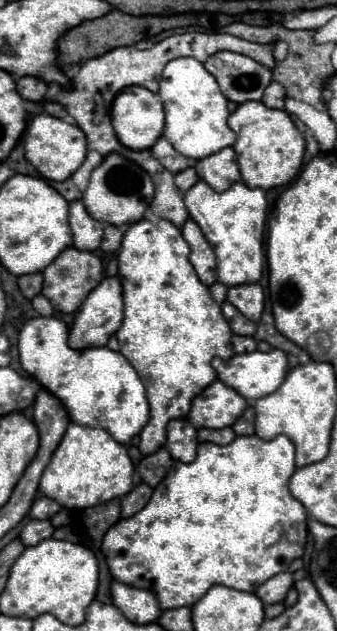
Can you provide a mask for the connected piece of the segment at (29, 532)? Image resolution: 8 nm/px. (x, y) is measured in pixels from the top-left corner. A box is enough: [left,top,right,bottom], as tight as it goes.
[21,519,55,547]

